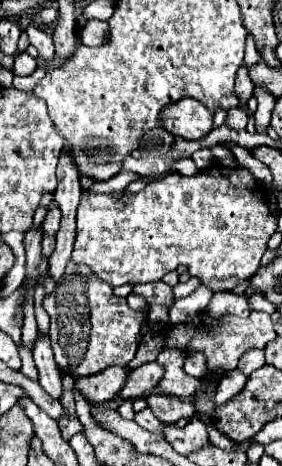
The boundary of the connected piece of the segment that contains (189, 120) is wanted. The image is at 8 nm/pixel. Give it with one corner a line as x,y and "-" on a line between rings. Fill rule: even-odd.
183,98
163,110
163,126
185,140
199,140
213,130
213,112
193,98

